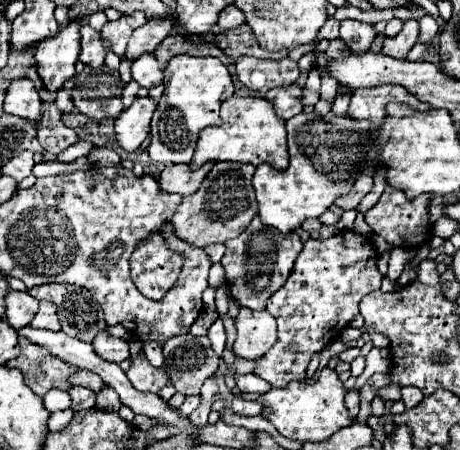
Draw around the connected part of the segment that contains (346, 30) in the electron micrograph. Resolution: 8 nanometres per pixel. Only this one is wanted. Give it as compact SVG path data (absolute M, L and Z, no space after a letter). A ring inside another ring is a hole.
M343 20L341 22L341 40L349 46L349 50L355 54L365 54L371 46L371 42L375 40L377 32L373 30L373 26L357 22L357 20Z

